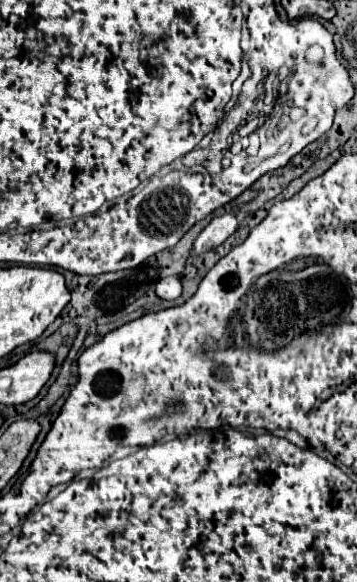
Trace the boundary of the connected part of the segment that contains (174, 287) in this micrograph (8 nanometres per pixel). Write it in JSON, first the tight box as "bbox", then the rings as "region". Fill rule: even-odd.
{"bbox":[156,276,182,300],"region":[[[168,276],[158,280],[156,284],[156,296],[162,300],[176,300],[182,294],[182,284],[178,276]]]}

